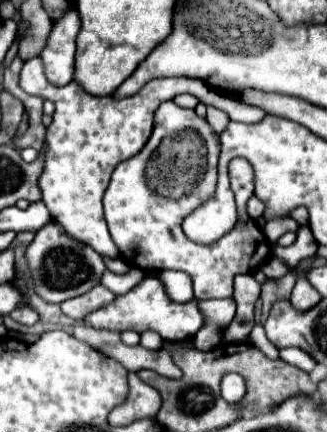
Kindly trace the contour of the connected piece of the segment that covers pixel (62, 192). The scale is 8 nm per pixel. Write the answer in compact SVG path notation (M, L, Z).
M41 57L29 59L21 71L21 87L29 95L37 95L55 103L53 123L47 127L47 165L39 179L39 187L43 191L43 203L49 207L53 219L63 225L63 229L77 241L87 243L101 255L109 259L119 257L119 249L113 243L105 217L103 217L103 193L109 185L109 177L113 169L125 161L127 157L137 155L153 131L153 115L163 101L173 99L179 93L191 93L201 103L213 105L229 115L231 121L241 123L257 123L265 117L265 113L257 107L243 105L229 97L223 97L209 89L209 85L201 79L187 77L171 77L171 79L153 79L139 93L131 97L117 99L113 95L95 97L87 93L77 81L69 85L57 87L51 85L45 77Z

